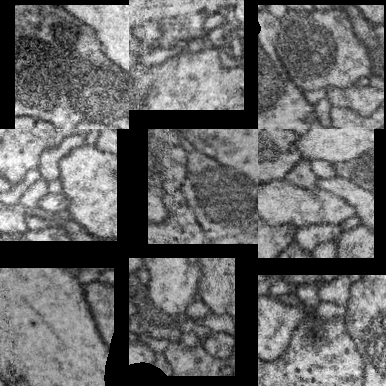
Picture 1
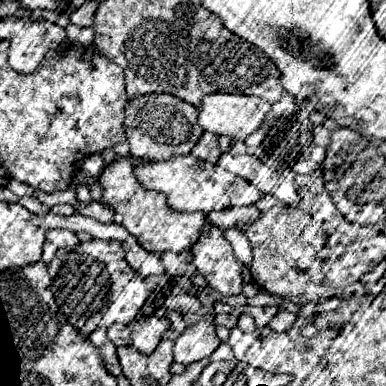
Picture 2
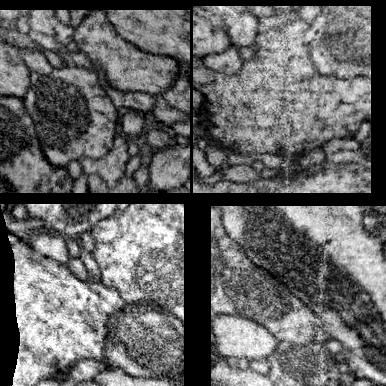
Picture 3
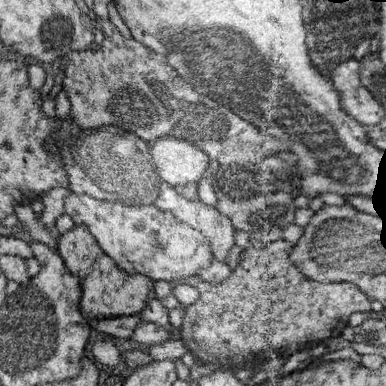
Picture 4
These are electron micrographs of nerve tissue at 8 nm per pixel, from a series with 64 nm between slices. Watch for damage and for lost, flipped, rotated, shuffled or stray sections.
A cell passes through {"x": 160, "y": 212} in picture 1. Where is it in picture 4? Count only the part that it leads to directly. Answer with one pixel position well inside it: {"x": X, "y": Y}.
{"x": 220, "y": 232}

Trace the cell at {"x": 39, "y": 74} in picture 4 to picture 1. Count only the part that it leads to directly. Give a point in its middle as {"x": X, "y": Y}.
{"x": 275, "y": 323}

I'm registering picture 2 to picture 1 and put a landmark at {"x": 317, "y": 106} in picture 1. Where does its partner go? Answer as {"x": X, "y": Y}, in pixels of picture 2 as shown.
{"x": 103, "y": 345}

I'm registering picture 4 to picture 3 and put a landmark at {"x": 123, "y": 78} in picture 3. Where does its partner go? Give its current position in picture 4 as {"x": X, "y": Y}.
{"x": 102, "y": 295}

